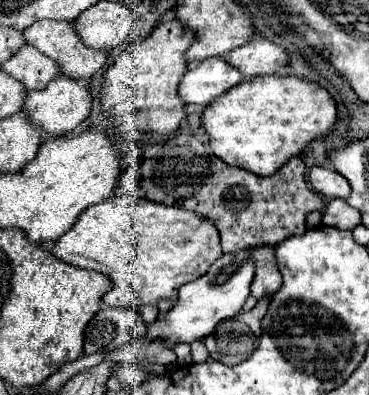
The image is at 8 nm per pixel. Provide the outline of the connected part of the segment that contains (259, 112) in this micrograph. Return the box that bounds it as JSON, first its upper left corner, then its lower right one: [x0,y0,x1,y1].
[201,74,337,176]

